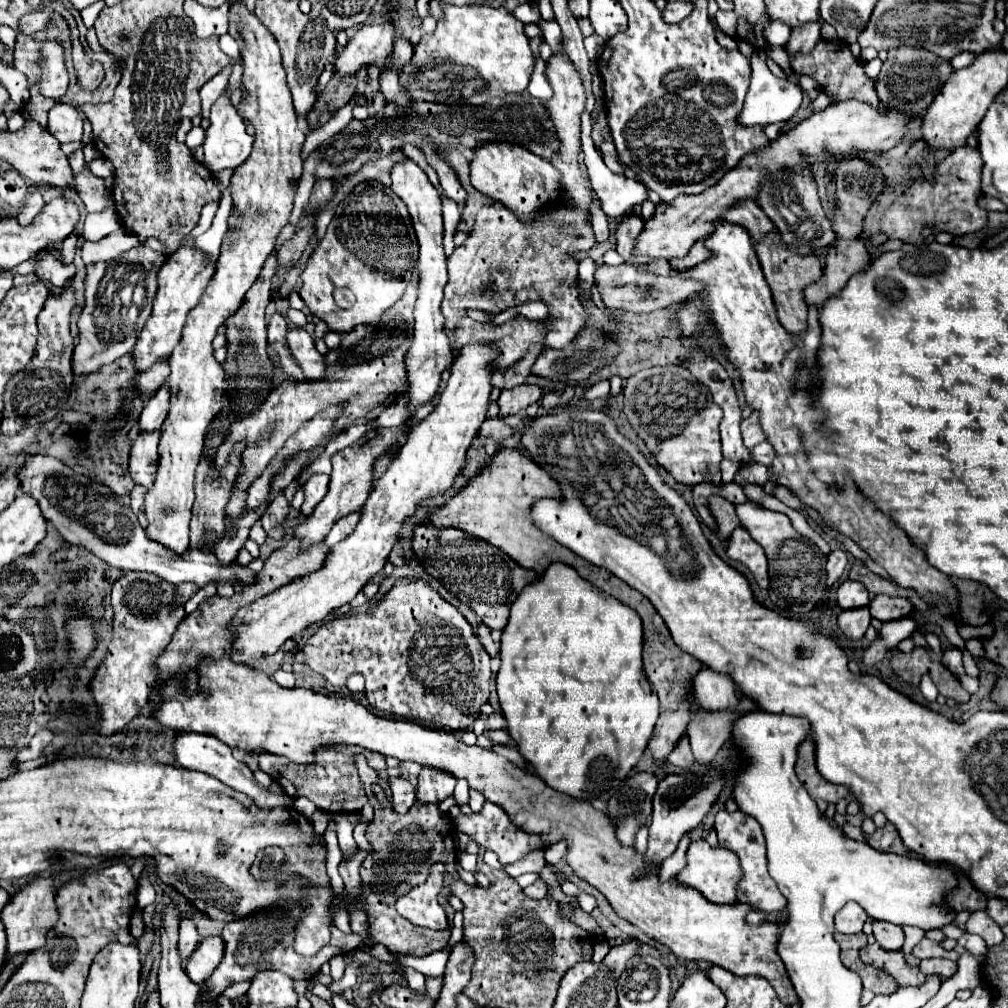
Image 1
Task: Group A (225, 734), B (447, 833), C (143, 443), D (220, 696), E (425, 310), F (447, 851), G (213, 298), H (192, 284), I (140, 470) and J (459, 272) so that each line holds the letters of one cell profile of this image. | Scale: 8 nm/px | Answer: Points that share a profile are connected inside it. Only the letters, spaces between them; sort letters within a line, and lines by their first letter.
A D
B F
C I
E
G
H
J

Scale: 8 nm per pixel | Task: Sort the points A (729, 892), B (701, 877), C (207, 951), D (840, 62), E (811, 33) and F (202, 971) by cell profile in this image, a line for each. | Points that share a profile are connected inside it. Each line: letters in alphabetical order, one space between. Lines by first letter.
A B
C F
D
E

